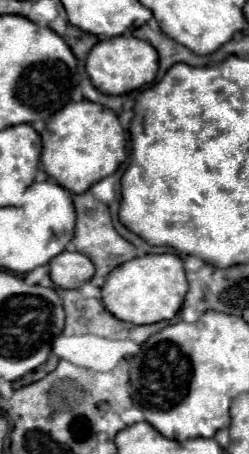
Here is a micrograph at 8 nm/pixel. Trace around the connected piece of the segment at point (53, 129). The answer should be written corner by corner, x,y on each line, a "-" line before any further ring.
80,100
58,110
42,132
42,170
72,194
86,192
94,182
114,174
126,158
126,134
118,116
102,104

